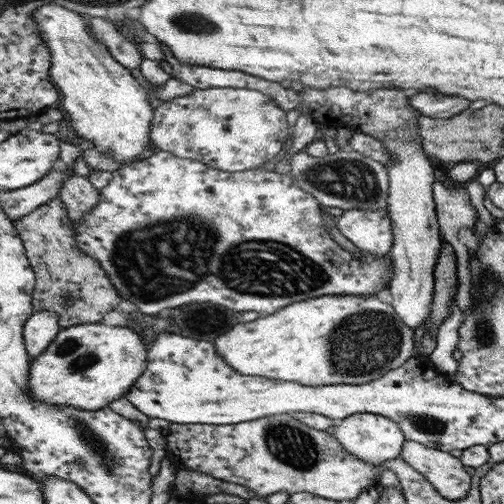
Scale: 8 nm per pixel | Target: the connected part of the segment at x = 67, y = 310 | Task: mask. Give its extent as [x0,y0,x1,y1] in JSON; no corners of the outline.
[15,199,121,329]

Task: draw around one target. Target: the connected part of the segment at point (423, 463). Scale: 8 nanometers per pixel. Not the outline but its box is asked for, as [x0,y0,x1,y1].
[400,441,470,500]

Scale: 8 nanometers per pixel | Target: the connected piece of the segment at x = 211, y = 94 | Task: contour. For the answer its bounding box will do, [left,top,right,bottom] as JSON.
[151,89,290,173]

